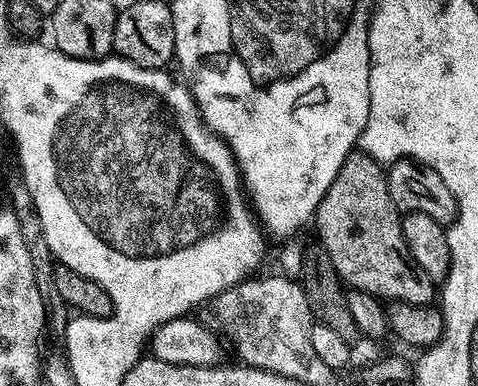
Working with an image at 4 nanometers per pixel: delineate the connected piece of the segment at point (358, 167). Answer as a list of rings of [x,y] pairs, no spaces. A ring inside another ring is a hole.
[[[363,150],[352,151],[322,197],[313,220],[320,245],[324,253],[357,250],[357,258],[373,264],[373,286],[383,286],[383,300],[403,303],[406,298],[425,298],[432,303],[437,294],[436,283],[411,255],[402,215],[388,190],[386,171],[370,156]]]

